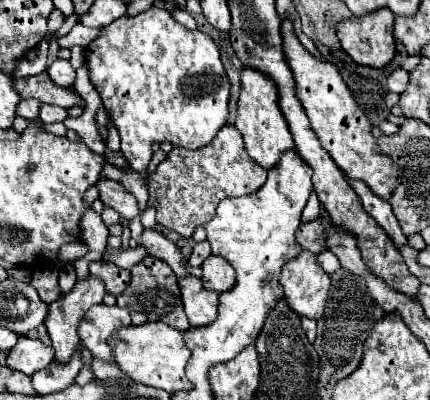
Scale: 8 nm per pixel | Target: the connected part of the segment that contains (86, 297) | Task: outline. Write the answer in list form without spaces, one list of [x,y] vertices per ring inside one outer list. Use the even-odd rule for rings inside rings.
[[[93,277],[85,279],[85,281],[77,281],[73,291],[67,293],[67,295],[61,295],[57,301],[53,301],[49,305],[49,315],[45,319],[45,327],[49,331],[49,337],[51,337],[51,347],[55,349],[55,363],[69,363],[69,359],[77,353],[79,345],[81,345],[81,339],[79,339],[79,323],[83,321],[85,313],[97,305],[97,303],[103,303],[103,295],[105,295],[105,285]]]

